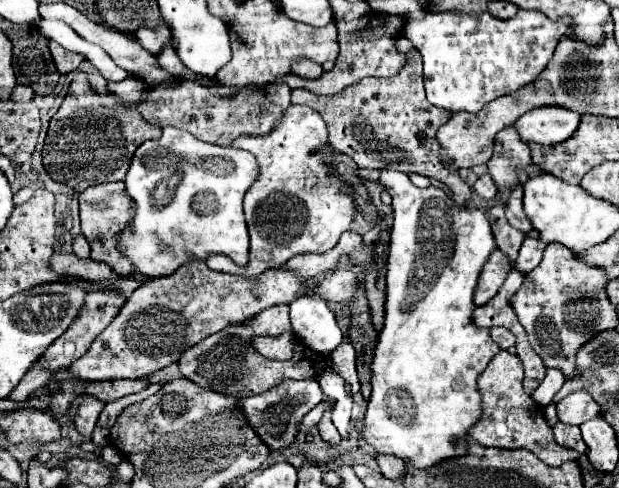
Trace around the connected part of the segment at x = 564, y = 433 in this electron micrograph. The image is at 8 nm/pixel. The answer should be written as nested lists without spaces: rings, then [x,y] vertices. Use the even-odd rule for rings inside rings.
[[[557,423],[553,427],[553,433],[555,433],[555,439],[559,445],[563,447],[569,447],[569,449],[575,449],[579,453],[587,453],[587,447],[585,447],[585,441],[581,439],[581,431],[577,425],[565,425],[565,423]]]

